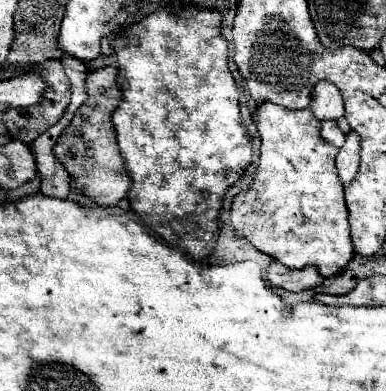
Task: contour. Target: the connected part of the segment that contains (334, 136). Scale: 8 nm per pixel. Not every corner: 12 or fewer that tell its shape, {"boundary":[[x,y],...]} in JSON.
{"boundary":[[336,120],[322,122],[322,140],[338,146],[346,136],[336,126]]}

